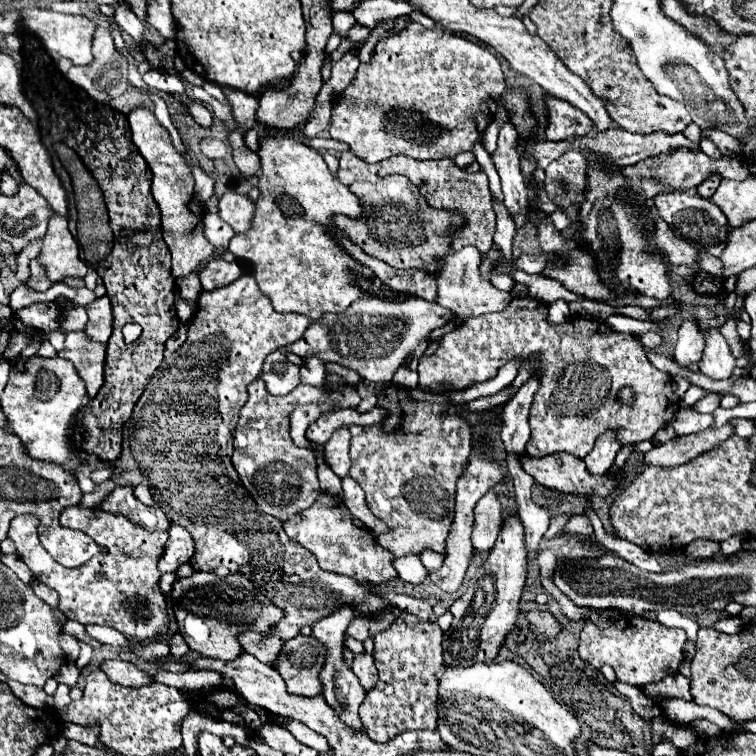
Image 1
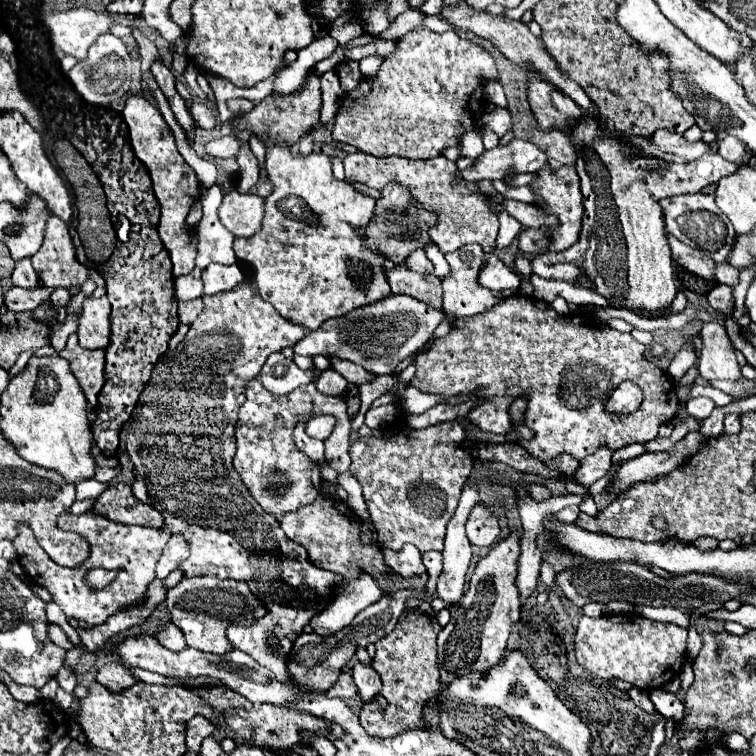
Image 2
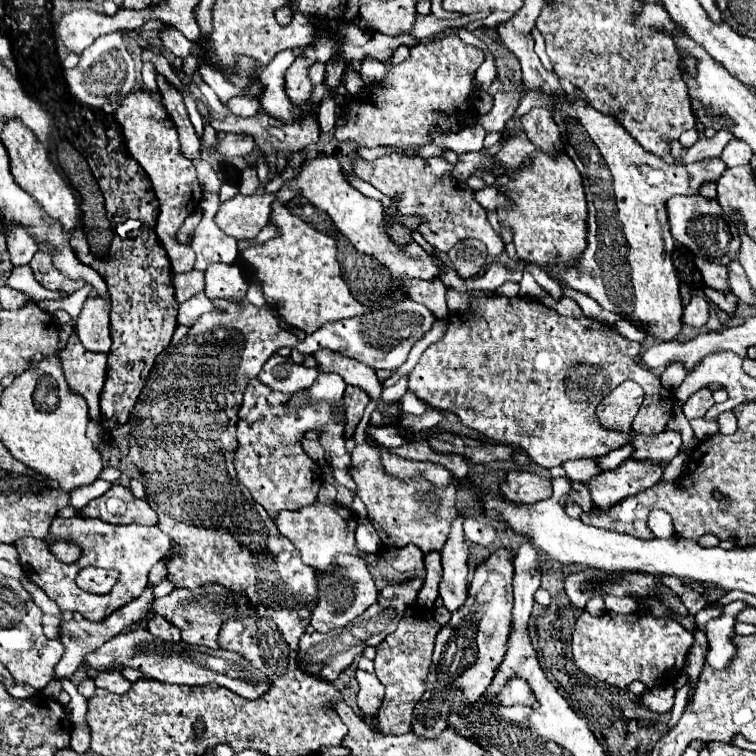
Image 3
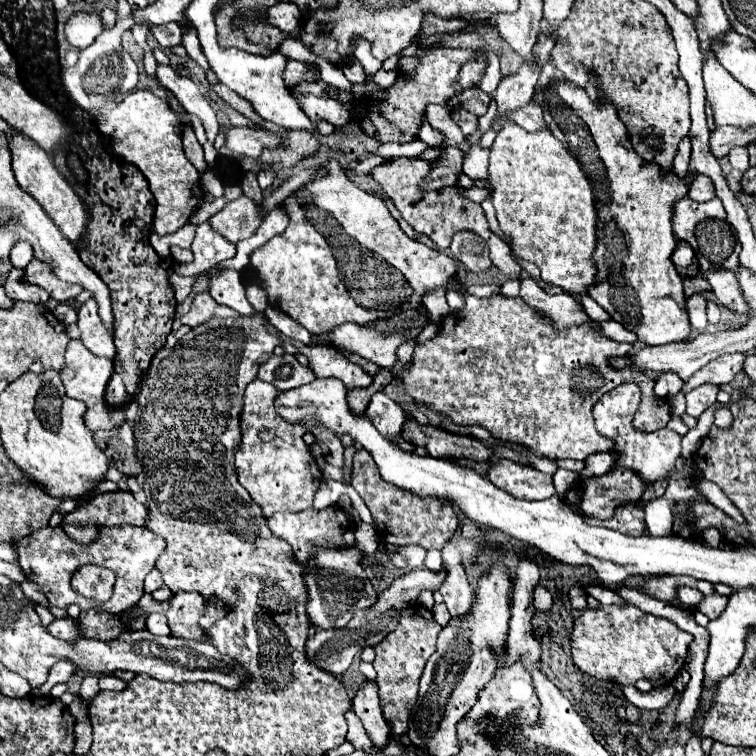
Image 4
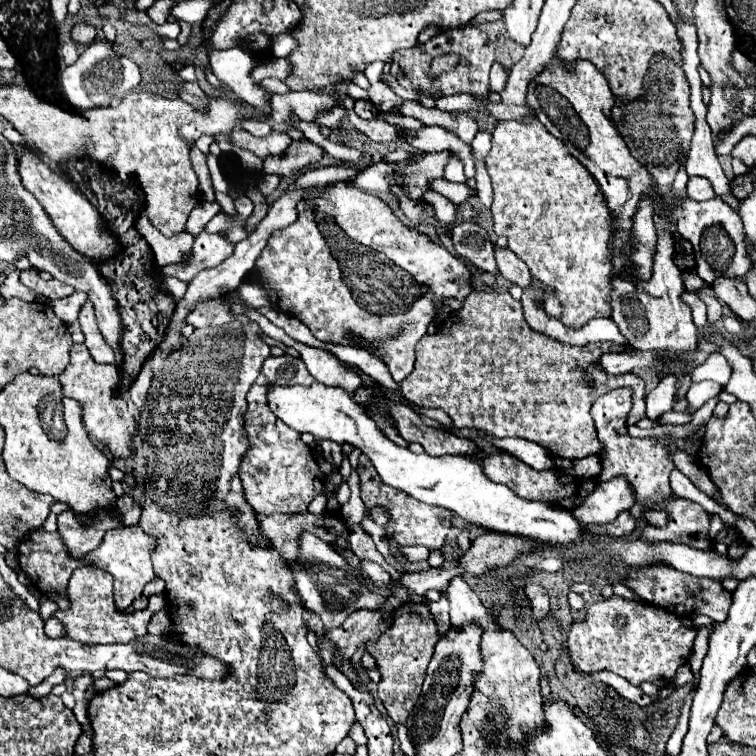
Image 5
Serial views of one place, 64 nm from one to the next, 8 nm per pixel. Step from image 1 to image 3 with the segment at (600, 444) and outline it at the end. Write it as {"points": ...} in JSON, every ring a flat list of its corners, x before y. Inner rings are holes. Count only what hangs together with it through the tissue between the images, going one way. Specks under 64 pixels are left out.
{"points":[[596,458,567,460,561,466,573,481,583,484,586,484,592,476,601,473]]}

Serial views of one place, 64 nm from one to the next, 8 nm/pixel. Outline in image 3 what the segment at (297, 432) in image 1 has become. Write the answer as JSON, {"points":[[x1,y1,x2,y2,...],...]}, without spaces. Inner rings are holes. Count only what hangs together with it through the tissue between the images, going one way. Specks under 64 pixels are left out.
{"points":[[302,438,302,448,304,452,314,460,314,462,322,462,324,460,324,448,318,440,308,440,308,438]]}

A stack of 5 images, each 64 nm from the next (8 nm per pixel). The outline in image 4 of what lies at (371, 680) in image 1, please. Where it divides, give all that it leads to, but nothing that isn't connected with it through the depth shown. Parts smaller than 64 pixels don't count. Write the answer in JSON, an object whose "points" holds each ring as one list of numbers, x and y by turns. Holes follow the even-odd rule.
{"points":[[364,680,354,698,354,712,362,720,368,736,372,738,376,748,382,748,388,742,388,724,382,718,378,684,374,680]]}

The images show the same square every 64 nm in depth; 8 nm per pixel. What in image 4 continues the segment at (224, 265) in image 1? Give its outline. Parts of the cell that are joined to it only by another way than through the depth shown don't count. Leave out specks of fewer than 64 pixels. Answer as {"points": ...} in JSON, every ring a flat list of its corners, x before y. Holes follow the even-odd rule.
{"points":[[216,268,214,274,210,276,210,286,208,286,208,294,220,302,226,304,230,308,234,308,236,312,240,312,242,316,252,316,256,310,248,304,246,300,246,288,240,280,240,274,236,270,222,270]]}

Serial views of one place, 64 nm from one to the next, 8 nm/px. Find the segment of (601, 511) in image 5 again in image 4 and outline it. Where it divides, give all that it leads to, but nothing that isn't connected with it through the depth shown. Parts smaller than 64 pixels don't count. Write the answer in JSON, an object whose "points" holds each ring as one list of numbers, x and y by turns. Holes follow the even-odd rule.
{"points":[[616,468,604,476,584,479,582,487,584,494,579,507,582,514,604,520,610,518,618,506,638,500,650,484,644,484,644,480,628,468]]}

